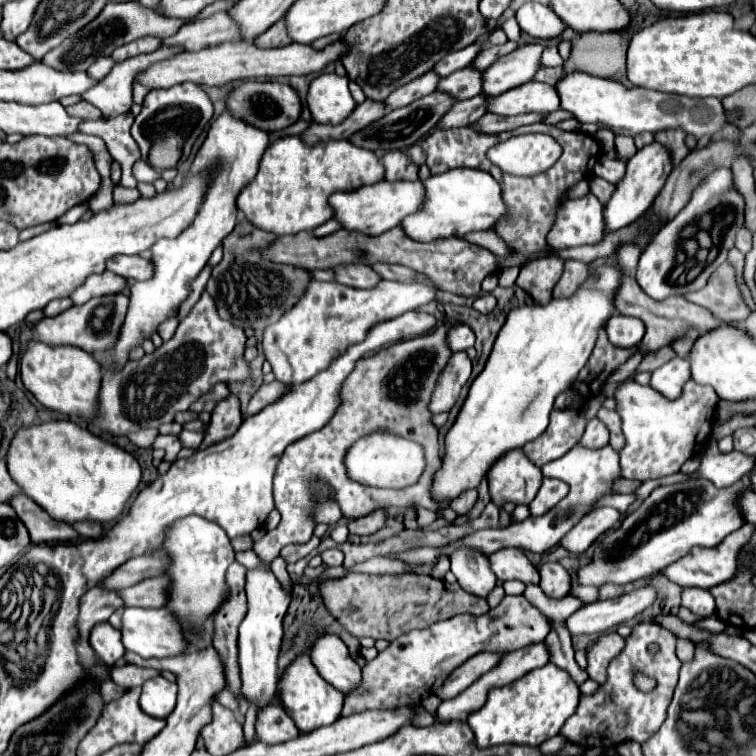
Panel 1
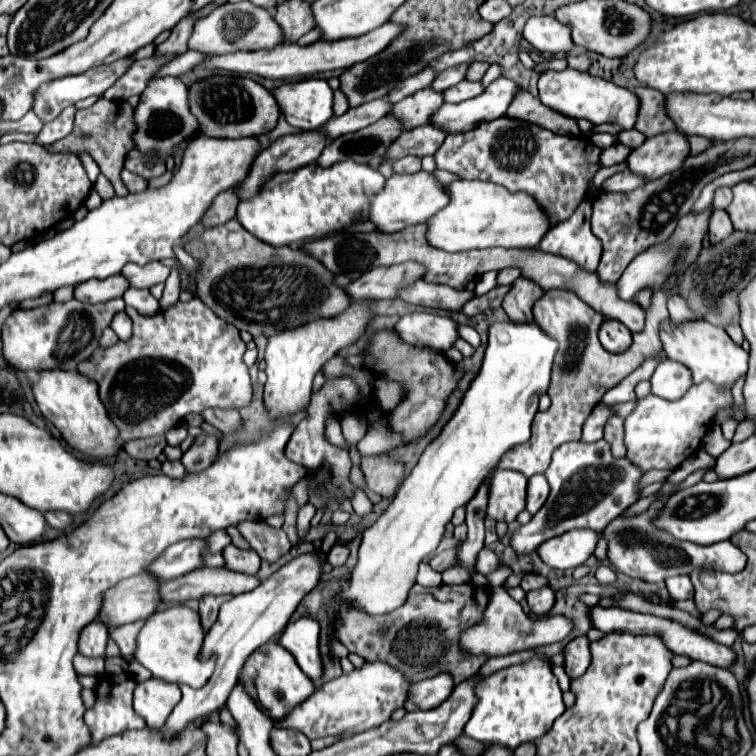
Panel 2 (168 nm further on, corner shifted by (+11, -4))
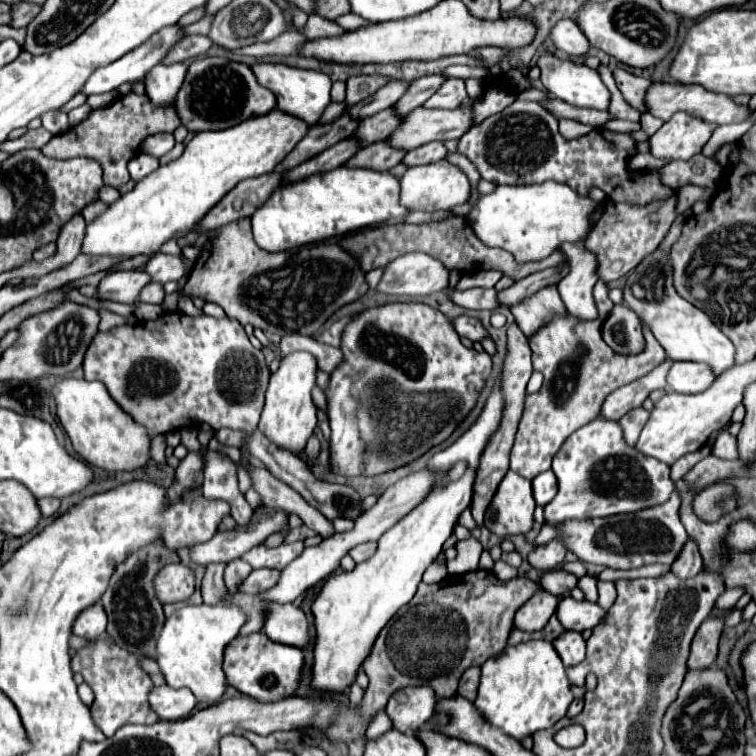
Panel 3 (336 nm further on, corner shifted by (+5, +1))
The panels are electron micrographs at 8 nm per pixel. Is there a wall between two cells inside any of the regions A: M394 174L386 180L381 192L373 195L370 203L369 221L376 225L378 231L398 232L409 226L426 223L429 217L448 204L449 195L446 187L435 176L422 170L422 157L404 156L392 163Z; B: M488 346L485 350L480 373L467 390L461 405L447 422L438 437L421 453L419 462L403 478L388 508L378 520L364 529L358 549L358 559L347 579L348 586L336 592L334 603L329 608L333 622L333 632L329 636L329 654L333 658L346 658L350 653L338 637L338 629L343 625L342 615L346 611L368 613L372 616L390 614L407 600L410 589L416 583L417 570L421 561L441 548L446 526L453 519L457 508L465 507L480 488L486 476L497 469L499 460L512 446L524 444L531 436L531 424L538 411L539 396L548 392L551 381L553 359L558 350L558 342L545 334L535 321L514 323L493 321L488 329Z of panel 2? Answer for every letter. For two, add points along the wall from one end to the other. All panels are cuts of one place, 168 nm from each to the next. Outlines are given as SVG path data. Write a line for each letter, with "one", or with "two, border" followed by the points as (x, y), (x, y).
A: two, border (421, 170), (412, 173), (394, 173)
B: one

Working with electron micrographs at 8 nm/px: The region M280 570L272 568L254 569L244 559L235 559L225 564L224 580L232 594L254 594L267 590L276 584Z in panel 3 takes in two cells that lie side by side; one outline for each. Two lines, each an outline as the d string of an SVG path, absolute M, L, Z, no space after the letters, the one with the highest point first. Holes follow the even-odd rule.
M242 558L226 563L224 568L224 580L229 592L232 594L238 593L238 590L236 590L237 584L240 583L240 580L242 580L244 576L249 575L251 571L253 571L251 564Z
M272 568L254 569L249 575L244 576L237 584L236 590L239 593L254 594L259 591L267 590L276 584L280 576L280 570Z

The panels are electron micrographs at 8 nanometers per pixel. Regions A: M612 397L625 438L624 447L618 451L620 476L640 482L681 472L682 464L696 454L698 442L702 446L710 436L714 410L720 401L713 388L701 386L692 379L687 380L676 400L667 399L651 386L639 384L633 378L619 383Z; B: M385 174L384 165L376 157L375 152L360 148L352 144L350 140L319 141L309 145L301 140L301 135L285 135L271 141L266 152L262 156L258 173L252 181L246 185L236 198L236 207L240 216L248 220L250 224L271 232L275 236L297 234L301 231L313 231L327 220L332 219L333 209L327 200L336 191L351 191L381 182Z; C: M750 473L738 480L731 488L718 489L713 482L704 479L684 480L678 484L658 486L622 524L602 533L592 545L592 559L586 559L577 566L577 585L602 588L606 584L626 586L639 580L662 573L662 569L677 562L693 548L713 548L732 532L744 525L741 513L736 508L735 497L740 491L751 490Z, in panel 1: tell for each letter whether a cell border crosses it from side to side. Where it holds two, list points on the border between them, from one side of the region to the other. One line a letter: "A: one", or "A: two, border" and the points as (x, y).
A: one
B: one
C: one

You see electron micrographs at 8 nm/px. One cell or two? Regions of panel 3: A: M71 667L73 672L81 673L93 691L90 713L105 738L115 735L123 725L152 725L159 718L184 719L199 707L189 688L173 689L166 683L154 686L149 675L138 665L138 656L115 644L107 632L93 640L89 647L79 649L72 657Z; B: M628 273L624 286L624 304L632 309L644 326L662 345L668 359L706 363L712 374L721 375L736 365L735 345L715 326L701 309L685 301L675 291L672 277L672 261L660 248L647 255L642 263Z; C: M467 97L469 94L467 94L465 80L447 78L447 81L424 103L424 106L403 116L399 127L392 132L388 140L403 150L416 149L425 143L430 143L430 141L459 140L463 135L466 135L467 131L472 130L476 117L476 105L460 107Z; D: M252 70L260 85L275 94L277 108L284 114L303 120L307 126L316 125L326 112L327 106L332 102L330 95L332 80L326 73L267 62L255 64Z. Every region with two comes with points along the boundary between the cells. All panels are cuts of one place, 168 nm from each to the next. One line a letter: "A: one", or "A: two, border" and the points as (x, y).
A: two, border (153, 685), (147, 691), (147, 702), (159, 717)
B: one
C: two, border (424, 107), (442, 108), (459, 107)
D: one

